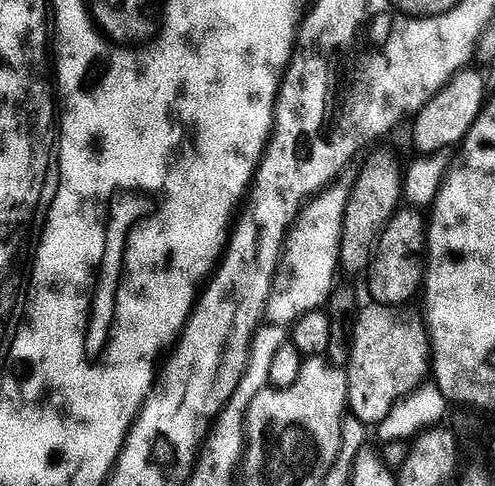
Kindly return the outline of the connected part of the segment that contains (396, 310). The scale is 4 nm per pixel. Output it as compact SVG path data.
M368 305L356 312L352 324L349 372L349 411L366 425L380 425L398 402L407 398L426 382L431 371L431 340L422 312L408 311L405 305Z

